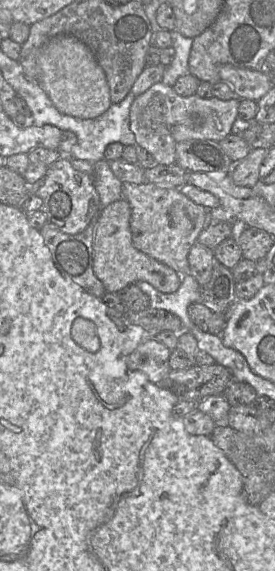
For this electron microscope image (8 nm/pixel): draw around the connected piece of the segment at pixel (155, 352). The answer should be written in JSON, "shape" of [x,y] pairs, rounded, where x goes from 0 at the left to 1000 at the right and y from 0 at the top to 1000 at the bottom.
{"shape":[[[535,592],[465,623],[462,641],[473,648],[524,653],[567,673],[615,653],[615,613],[560,592]]]}

